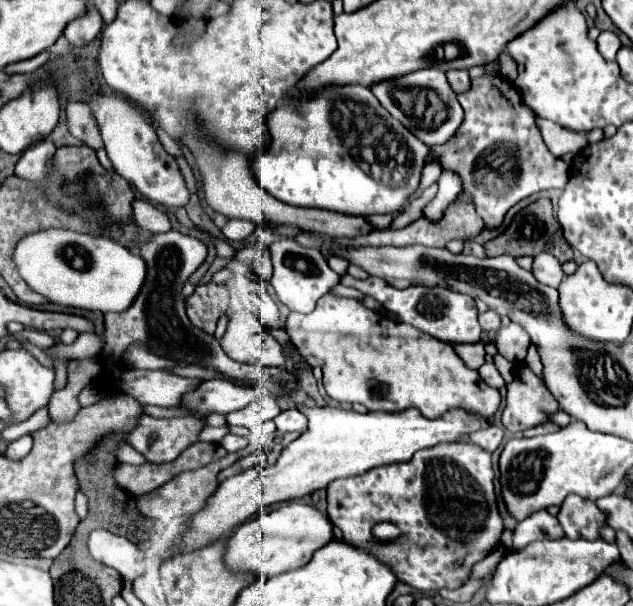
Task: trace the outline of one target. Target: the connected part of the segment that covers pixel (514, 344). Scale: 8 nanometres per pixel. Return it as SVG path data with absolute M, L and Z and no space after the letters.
M509 324L507 328L501 328L495 338L495 346L497 346L499 354L515 364L525 360L529 344L531 344L531 340L519 324Z

